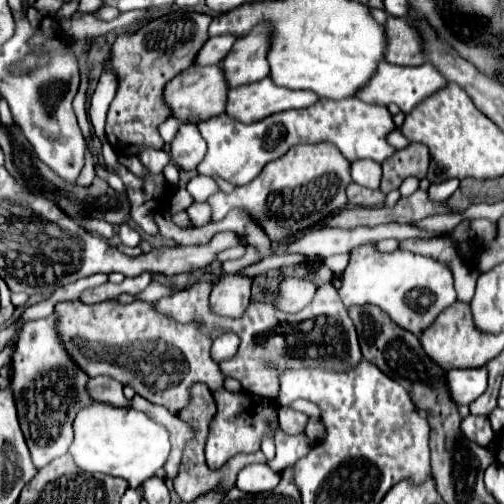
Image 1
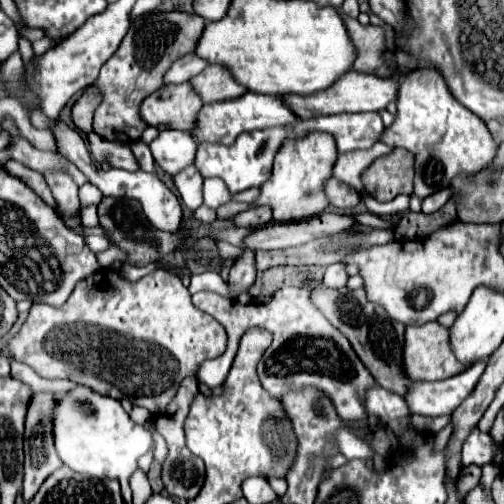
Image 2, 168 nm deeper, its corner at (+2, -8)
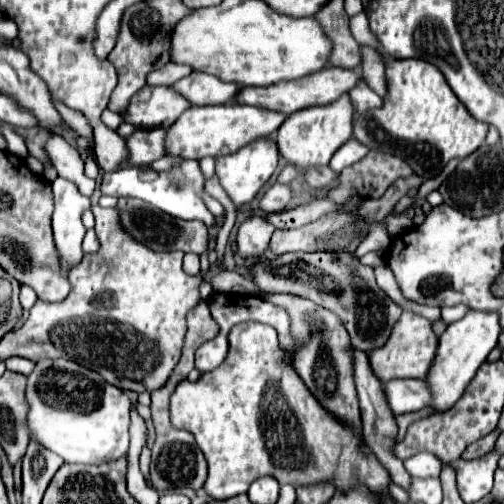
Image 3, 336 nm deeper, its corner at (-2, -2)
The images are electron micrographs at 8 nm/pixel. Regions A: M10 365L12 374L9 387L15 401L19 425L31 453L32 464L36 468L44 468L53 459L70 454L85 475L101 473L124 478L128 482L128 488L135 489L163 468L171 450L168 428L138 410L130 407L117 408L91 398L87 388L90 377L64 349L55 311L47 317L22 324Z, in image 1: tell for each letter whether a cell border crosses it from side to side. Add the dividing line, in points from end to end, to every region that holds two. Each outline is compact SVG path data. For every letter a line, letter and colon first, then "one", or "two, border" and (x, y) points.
A: two, border (96, 402), (87, 404), (75, 415), (71, 425), (73, 438), (67, 449), (68, 453)

